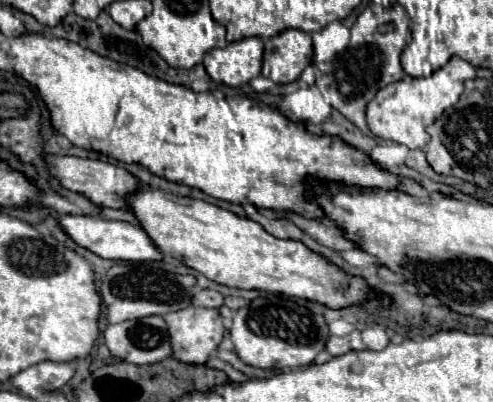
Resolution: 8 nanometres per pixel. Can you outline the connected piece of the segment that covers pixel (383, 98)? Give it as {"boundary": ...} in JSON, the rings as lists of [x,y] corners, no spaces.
{"boundary":[[[454,56],[448,60],[446,66],[436,70],[430,78],[412,78],[410,82],[400,80],[400,82],[388,84],[368,104],[368,110],[366,110],[368,128],[378,138],[404,144],[410,150],[418,150],[418,148],[422,150],[430,140],[430,136],[426,134],[426,126],[433,124],[446,109],[456,104],[464,91],[464,82],[475,77],[476,68]]]}

